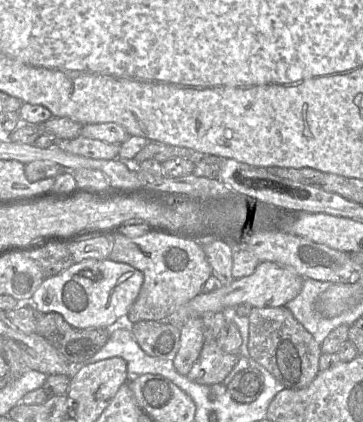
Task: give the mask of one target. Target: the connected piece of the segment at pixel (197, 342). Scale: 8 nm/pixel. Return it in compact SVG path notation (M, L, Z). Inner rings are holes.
M191 318L180 327L180 348L173 363L178 373L187 376L204 345L201 318Z

